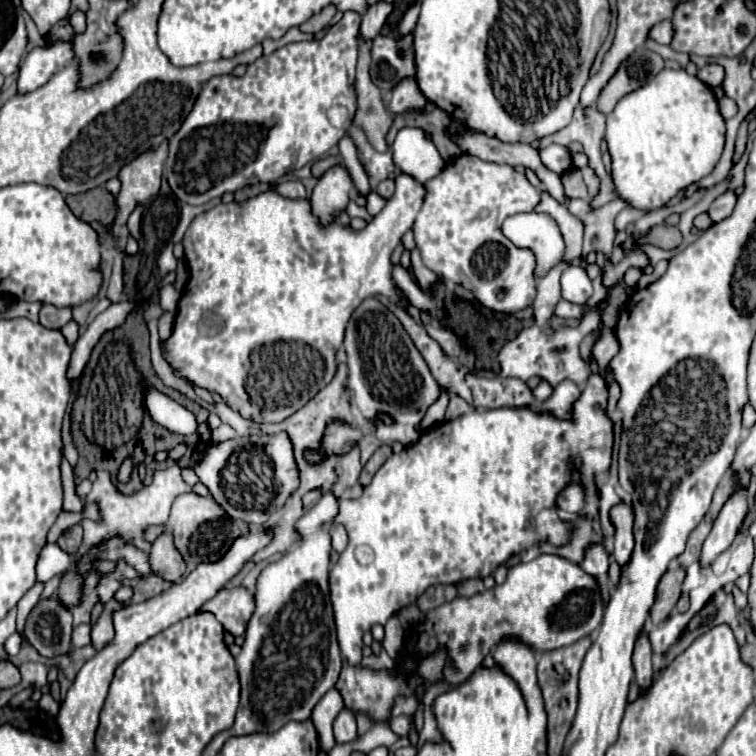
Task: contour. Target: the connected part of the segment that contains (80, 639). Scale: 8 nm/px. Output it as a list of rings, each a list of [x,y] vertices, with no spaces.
[[[78,625],[78,627],[74,627],[72,645],[74,645],[74,647],[90,645],[90,625]]]

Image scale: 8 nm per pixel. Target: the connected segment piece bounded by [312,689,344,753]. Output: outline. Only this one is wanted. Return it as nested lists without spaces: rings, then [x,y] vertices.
[[[330,689],[330,693],[326,693],[326,697],[322,697],[322,701],[318,701],[318,705],[312,711],[312,723],[318,731],[320,749],[324,753],[332,751],[332,747],[336,745],[334,735],[332,735],[332,721],[342,711],[342,707],[344,707],[342,697],[338,697],[336,689]]]

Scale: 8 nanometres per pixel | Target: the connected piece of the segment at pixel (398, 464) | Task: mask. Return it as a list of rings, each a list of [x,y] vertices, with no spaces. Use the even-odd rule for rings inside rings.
[[[590,375],[582,395],[574,401],[572,405],[572,419],[558,419],[548,411],[534,411],[530,407],[498,407],[498,409],[476,409],[472,413],[466,413],[454,421],[446,421],[432,431],[426,431],[420,435],[418,443],[412,447],[402,449],[400,453],[394,453],[374,475],[372,483],[364,487],[364,493],[360,499],[348,501],[340,499],[338,503],[338,515],[334,517],[334,523],[342,523],[348,531],[350,543],[344,553],[340,553],[340,559],[332,565],[330,569],[330,601],[334,603],[334,621],[336,621],[336,633],[338,633],[338,643],[342,649],[342,655],[350,661],[350,665],[360,665],[362,659],[362,635],[372,629],[372,625],[380,623],[384,625],[392,615],[396,615],[402,607],[416,603],[416,599],[430,587],[430,585],[456,585],[464,579],[484,579],[490,577],[496,567],[504,565],[508,557],[518,555],[534,545],[542,543],[552,543],[554,547],[568,545],[572,539],[574,525],[570,521],[562,521],[558,517],[558,505],[556,499],[562,493],[562,489],[572,481],[574,473],[582,473],[588,481],[588,493],[598,495],[596,479],[600,473],[608,473],[610,463],[612,463],[612,443],[614,443],[614,421],[606,413],[608,405],[608,385],[602,375]],[[358,545],[368,545],[372,547],[374,561],[372,565],[358,565],[356,557],[352,551]]]

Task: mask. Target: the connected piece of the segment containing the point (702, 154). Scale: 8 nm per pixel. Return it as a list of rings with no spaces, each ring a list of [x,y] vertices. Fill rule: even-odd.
[[[662,69],[662,73],[658,73],[648,85],[628,93],[626,97],[622,97],[618,101],[618,105],[614,107],[614,111],[606,117],[606,143],[608,143],[608,151],[610,151],[610,157],[612,157],[612,177],[614,177],[614,183],[616,183],[616,189],[618,189],[618,195],[626,201],[630,201],[632,207],[638,207],[638,209],[658,209],[662,205],[666,205],[676,193],[678,189],[684,189],[688,185],[692,185],[694,181],[700,181],[704,175],[708,175],[716,161],[720,159],[720,153],[722,153],[722,147],[724,147],[724,119],[722,115],[718,113],[718,101],[712,93],[712,89],[708,85],[704,85],[702,81],[698,81],[696,77],[688,75],[684,69]]]

